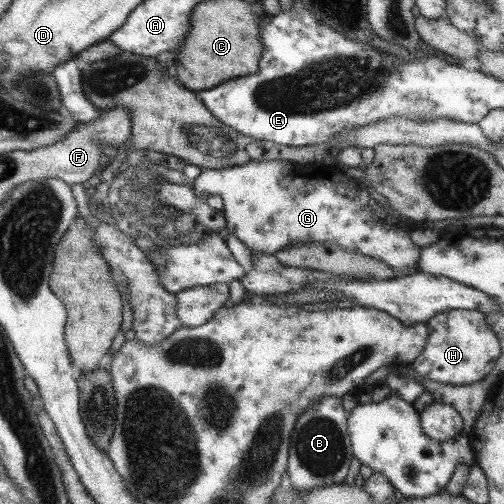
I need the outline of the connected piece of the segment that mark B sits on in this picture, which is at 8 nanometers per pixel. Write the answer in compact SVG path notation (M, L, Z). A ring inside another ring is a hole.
M321 395L297 417L290 434L286 475L293 490L303 494L314 488L342 482L347 476L352 450L341 399Z

